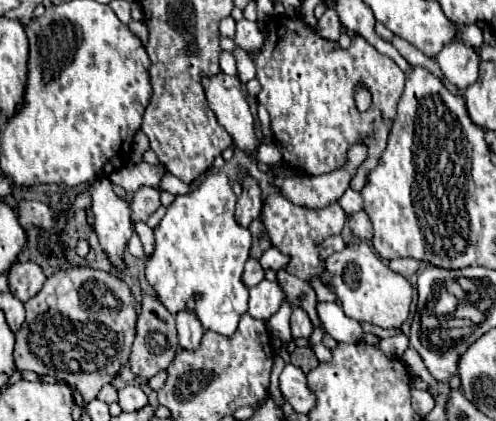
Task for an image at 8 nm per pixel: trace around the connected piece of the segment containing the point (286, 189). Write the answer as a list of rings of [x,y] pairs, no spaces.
[[[356,144],[348,152],[348,162],[344,168],[320,176],[308,176],[308,174],[290,176],[282,184],[282,194],[296,206],[326,208],[346,192],[358,164],[362,164],[364,158],[366,158],[366,146]]]

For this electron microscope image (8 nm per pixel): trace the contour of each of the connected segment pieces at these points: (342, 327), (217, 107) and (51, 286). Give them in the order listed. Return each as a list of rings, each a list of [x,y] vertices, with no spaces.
[[[320,302],[318,304],[318,316],[328,330],[328,334],[336,342],[348,342],[348,344],[358,344],[364,340],[364,330],[358,320],[352,320],[344,316],[342,308],[336,302]]]
[[[218,72],[214,76],[204,76],[202,86],[208,106],[216,114],[216,120],[232,136],[238,148],[254,156],[258,148],[254,136],[254,118],[250,114],[246,96],[240,88],[238,76]]]
[[[90,266],[58,270],[50,276],[42,290],[26,304],[26,320],[20,330],[14,332],[14,364],[18,370],[30,370],[36,374],[56,376],[68,384],[74,384],[84,400],[94,400],[104,384],[110,384],[120,368],[128,362],[130,346],[136,336],[136,298],[128,284],[110,272],[102,272]]]

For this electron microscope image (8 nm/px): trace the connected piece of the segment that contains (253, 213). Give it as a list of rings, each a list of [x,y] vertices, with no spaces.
[[[246,176],[244,182],[242,182],[242,194],[236,202],[234,218],[240,226],[248,228],[250,222],[260,216],[260,212],[262,212],[262,196],[260,196],[258,182],[252,180],[250,176]]]

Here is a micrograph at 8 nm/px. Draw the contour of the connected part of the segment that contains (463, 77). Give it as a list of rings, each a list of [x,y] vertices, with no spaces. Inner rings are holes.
[[[456,40],[454,44],[448,44],[446,48],[442,48],[442,52],[438,54],[438,64],[442,68],[442,74],[456,84],[462,92],[474,84],[474,80],[478,80],[478,64],[480,58],[474,52],[472,46]]]

